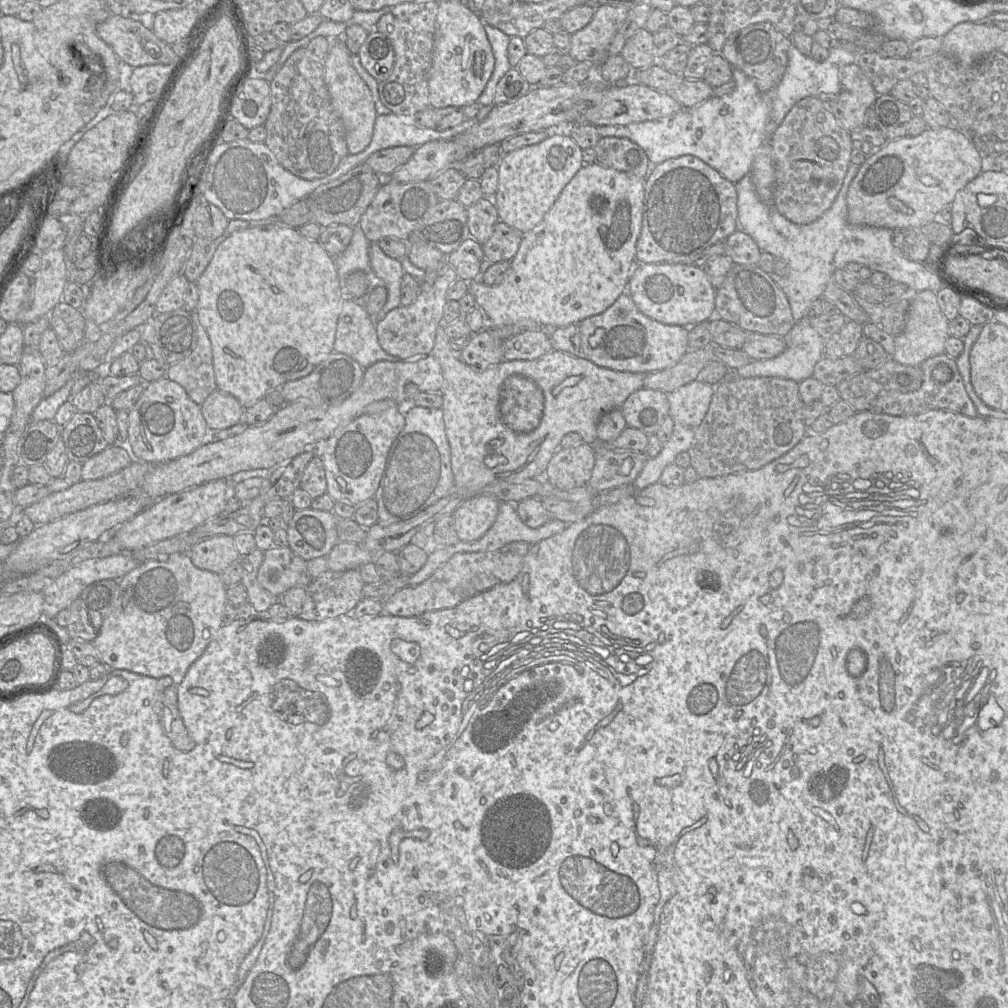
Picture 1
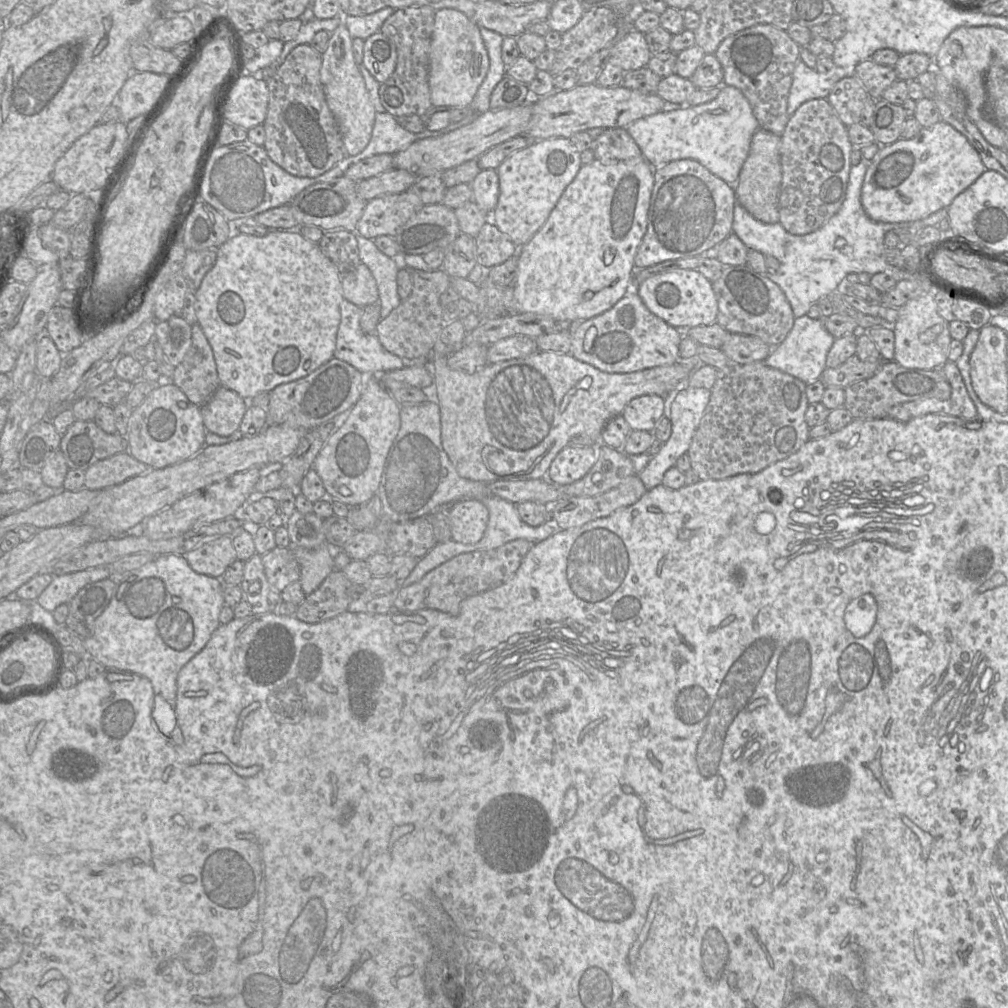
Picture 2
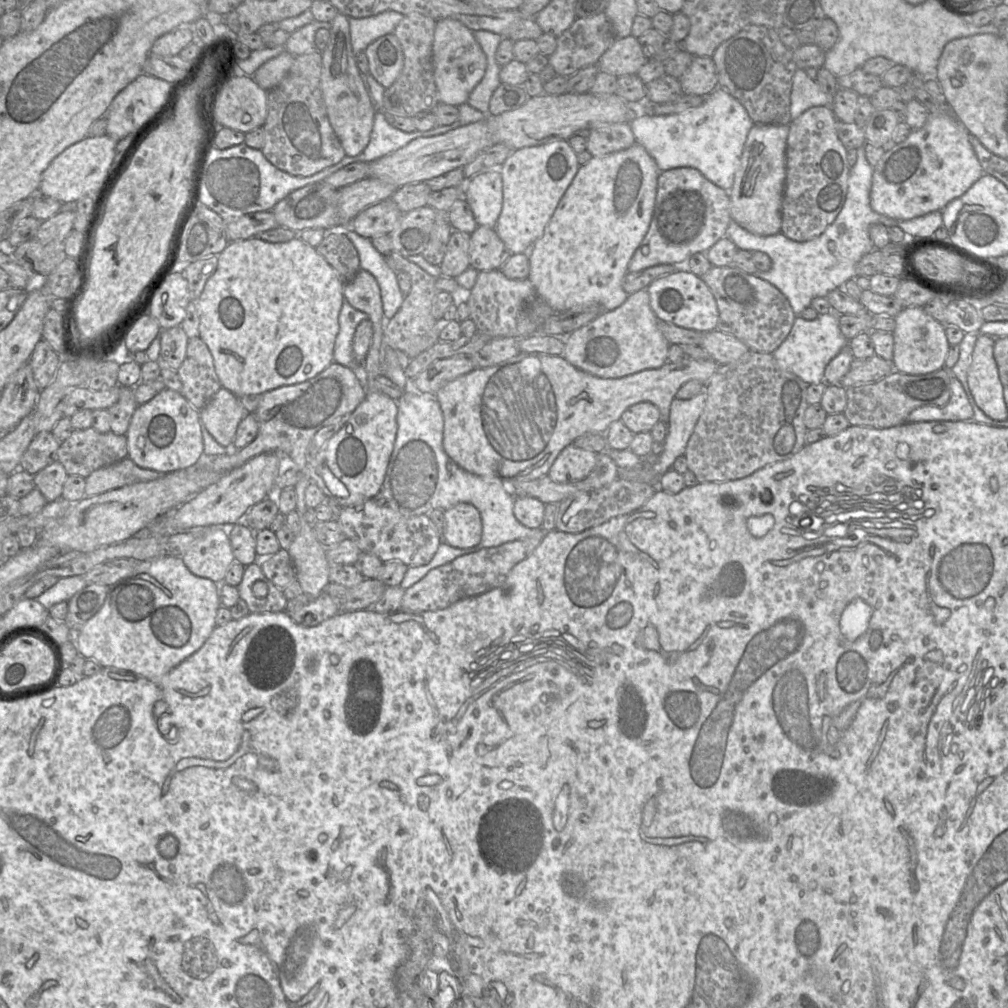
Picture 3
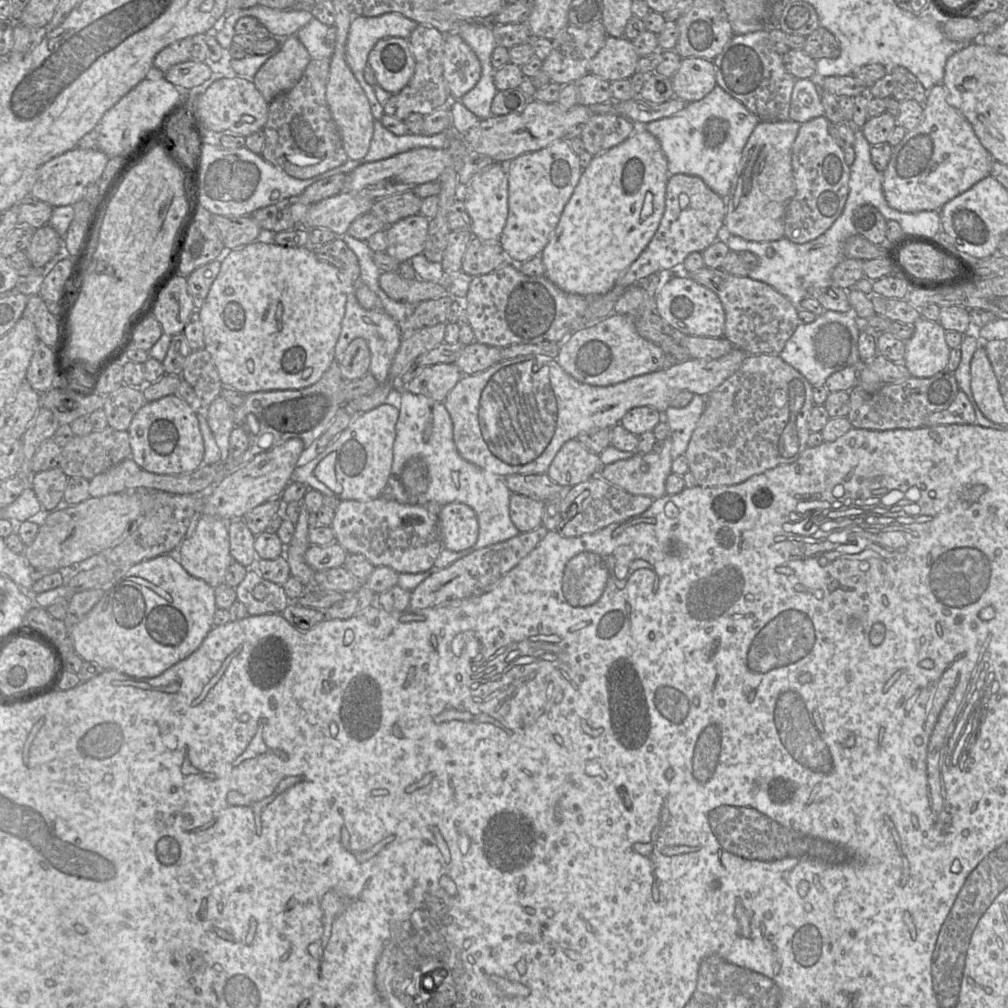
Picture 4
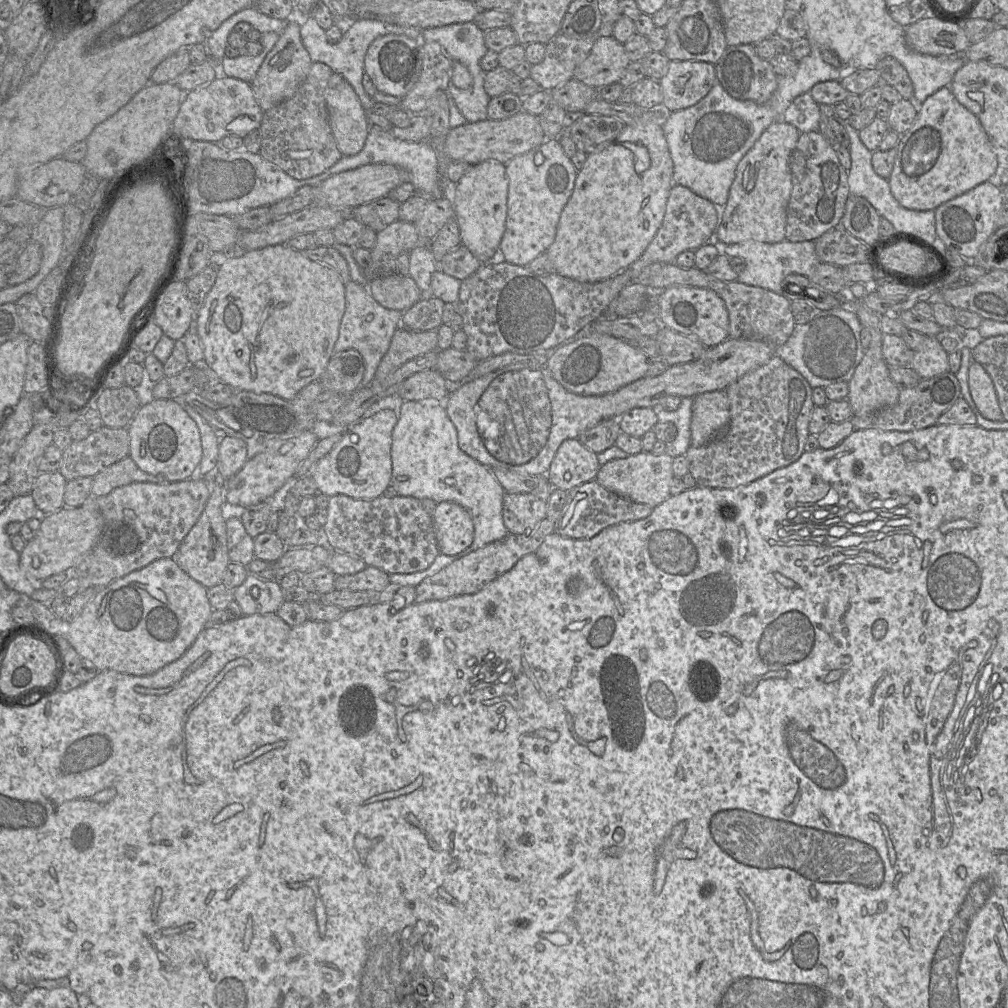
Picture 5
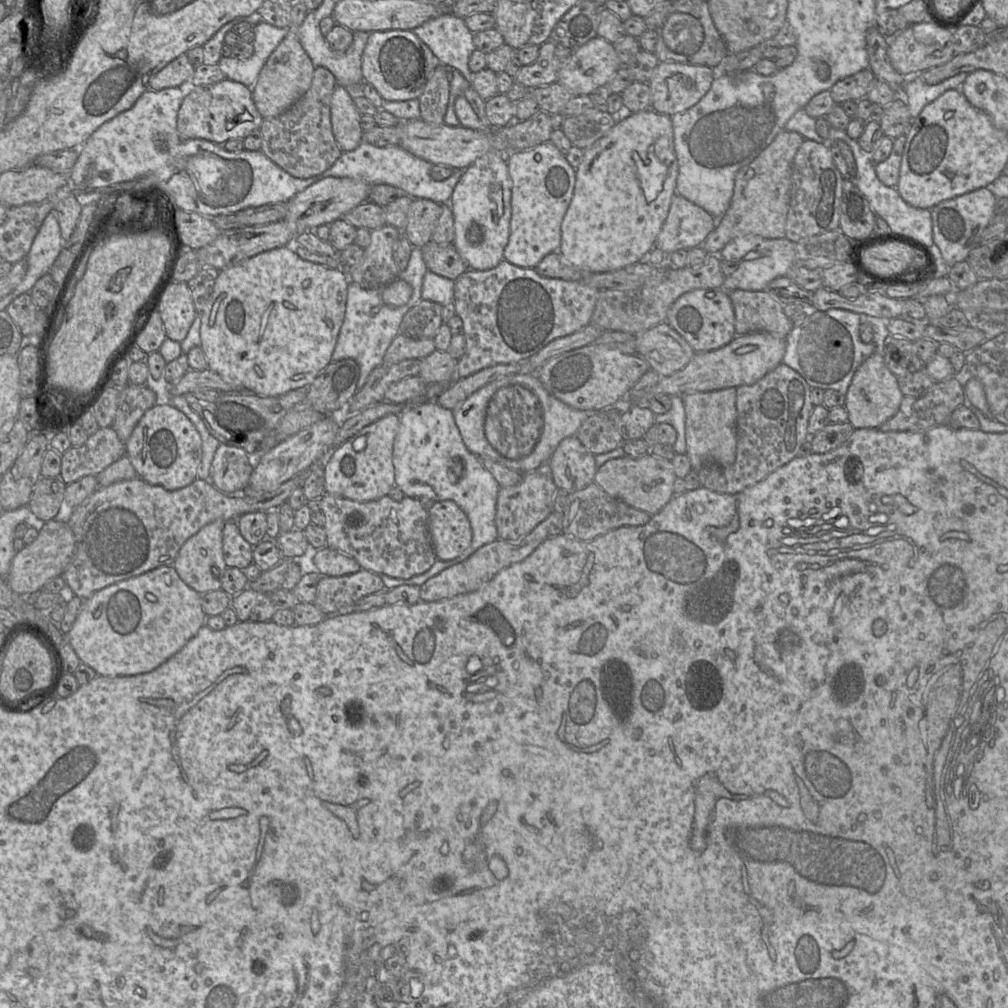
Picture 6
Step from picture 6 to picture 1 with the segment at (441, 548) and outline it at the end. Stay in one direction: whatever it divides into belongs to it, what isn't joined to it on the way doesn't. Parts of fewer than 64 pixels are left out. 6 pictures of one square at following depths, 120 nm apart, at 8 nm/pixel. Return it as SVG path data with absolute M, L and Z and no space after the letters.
M489 495L465 500L452 514L459 539L475 541L483 537L495 523L501 503Z

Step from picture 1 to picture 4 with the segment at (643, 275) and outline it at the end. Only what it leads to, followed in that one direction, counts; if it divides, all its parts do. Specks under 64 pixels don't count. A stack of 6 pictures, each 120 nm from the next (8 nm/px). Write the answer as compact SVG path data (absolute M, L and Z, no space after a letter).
M673 277L660 287L656 299L657 314L684 335L719 338L724 336L725 311L719 297L690 277Z

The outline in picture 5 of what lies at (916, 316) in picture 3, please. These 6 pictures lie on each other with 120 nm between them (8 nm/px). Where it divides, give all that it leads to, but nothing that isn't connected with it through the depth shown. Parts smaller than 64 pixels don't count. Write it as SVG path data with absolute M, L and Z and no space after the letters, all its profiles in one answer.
M927 336L921 348L914 352L911 368L922 379L949 371L949 353L942 347L939 337Z

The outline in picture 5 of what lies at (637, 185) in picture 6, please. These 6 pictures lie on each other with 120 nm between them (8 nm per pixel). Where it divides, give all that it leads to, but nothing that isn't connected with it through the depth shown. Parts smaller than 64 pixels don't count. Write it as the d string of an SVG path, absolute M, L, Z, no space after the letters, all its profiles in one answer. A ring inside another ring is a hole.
M661 123L626 125L615 141L589 154L578 172L572 195L565 205L557 226L556 237L546 254L555 273L584 283L606 280L628 268L645 252L662 225L673 182L674 165ZM624 143L644 146L650 156L650 167L641 174L634 169L634 154Z

